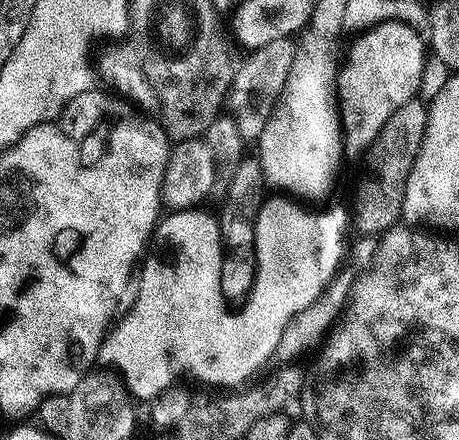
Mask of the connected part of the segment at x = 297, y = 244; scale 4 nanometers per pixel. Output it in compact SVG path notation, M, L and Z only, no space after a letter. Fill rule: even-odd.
M288 196L272 197L265 201L256 218L257 282L253 284L240 308L244 310L238 311L237 314L228 312L229 307L220 295L222 239L219 221L213 215L211 218L204 208L168 212L165 213L165 218L163 215L150 242L151 249L156 249L160 258L143 259L138 270L138 281L135 283L136 294L140 298L134 299L132 307L128 311L125 309L115 319L104 339L104 345L100 348L99 361L109 362L113 371L122 372L123 381L131 384L130 390L133 395L152 394L156 389L159 391L165 385L167 373L174 365L182 362L192 362L204 371L223 374L232 380L244 382L251 370L257 371L265 360L277 351L283 329L289 319L311 299L320 295L333 273L332 266L344 248L340 243L340 233L344 230L344 222L346 226L345 215L343 218L340 214L324 214L309 224L308 234L292 234L292 226L300 222L301 203Z

